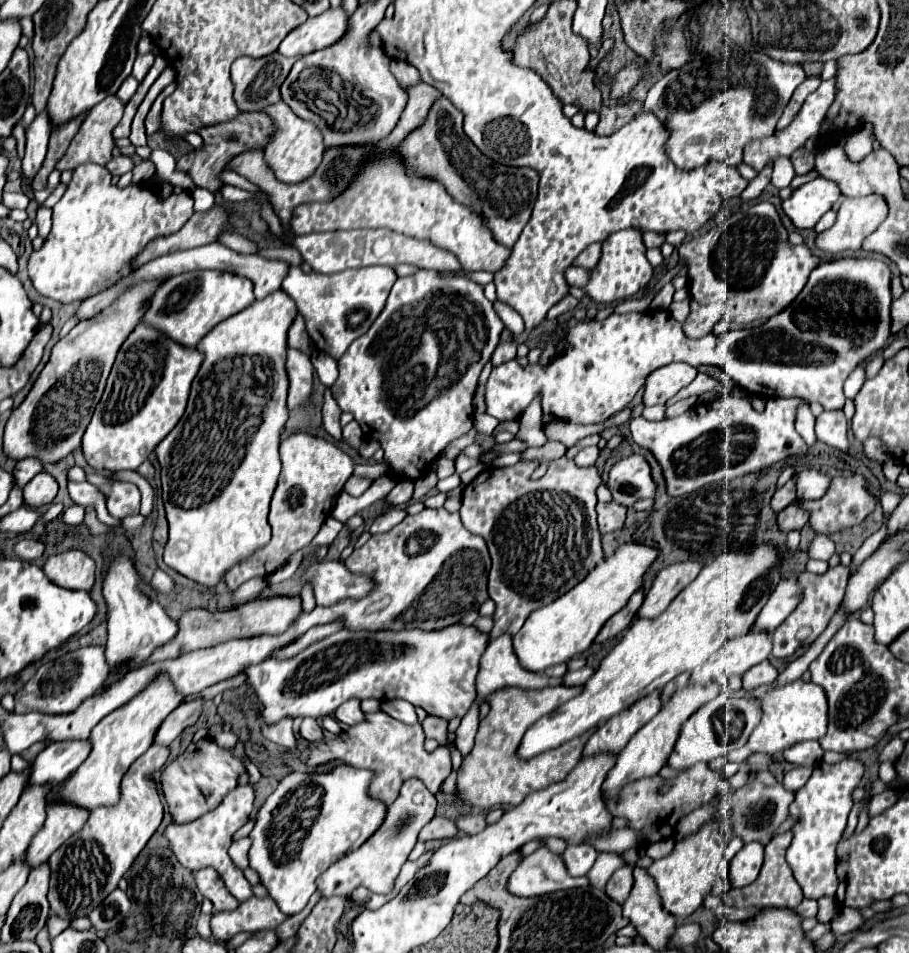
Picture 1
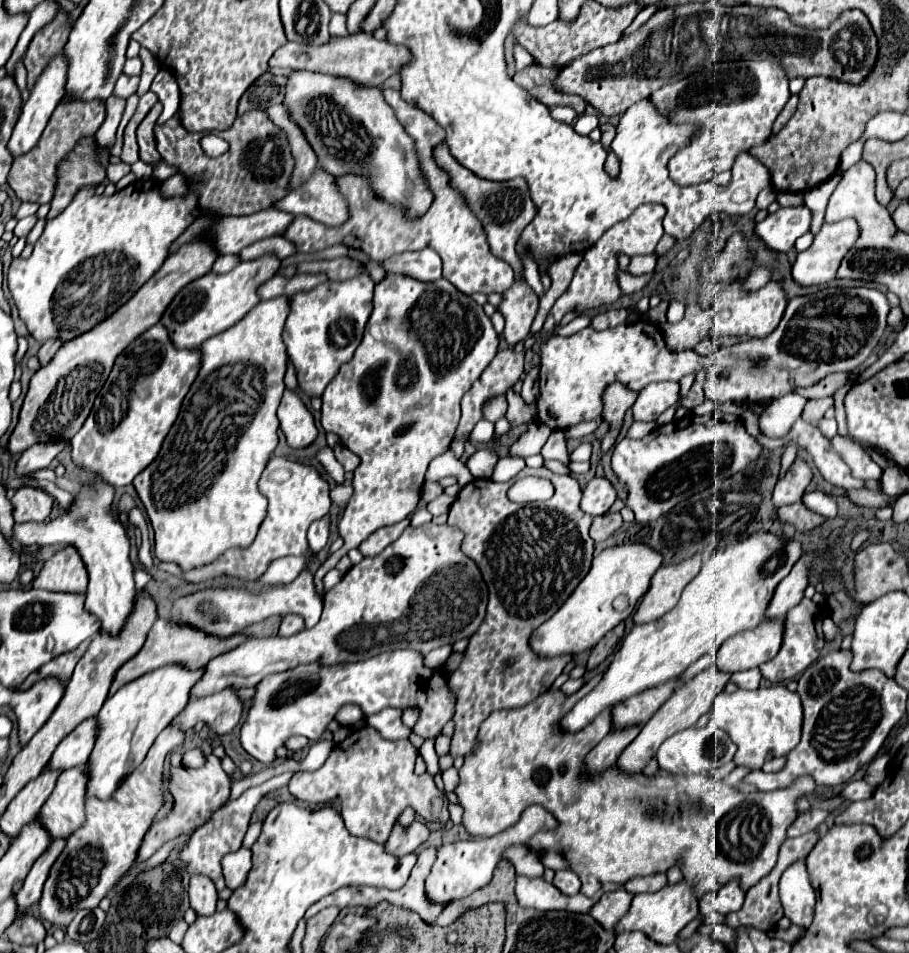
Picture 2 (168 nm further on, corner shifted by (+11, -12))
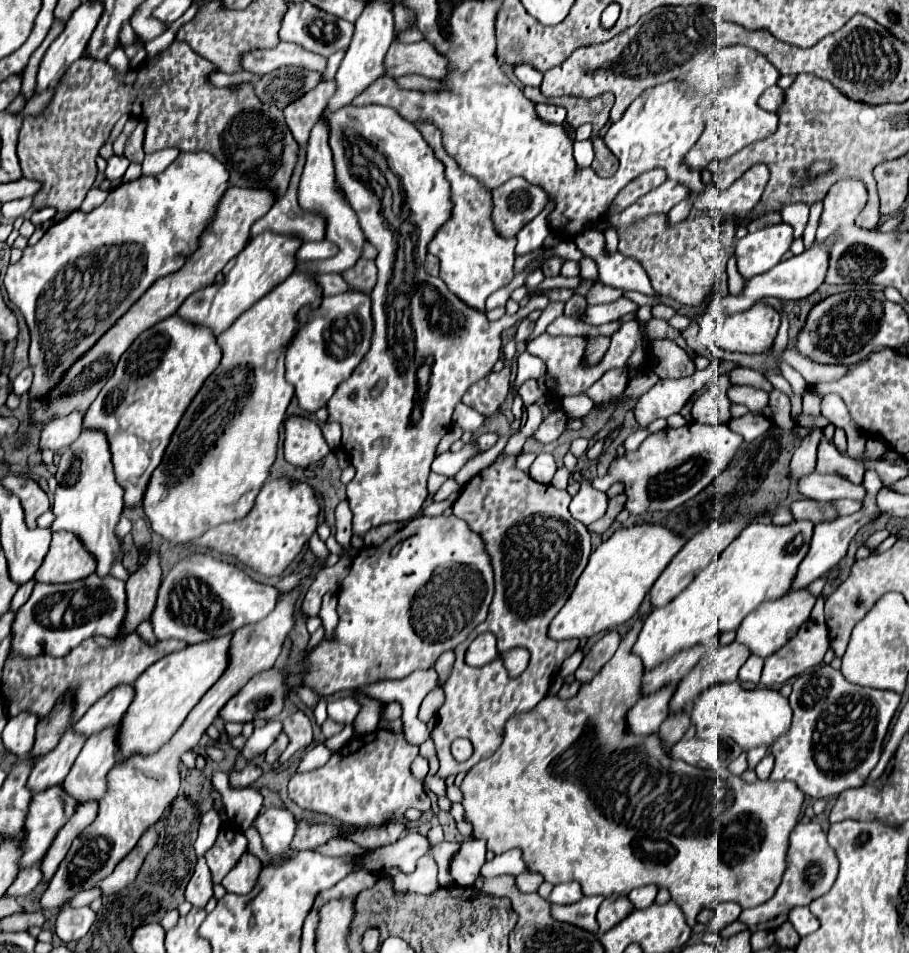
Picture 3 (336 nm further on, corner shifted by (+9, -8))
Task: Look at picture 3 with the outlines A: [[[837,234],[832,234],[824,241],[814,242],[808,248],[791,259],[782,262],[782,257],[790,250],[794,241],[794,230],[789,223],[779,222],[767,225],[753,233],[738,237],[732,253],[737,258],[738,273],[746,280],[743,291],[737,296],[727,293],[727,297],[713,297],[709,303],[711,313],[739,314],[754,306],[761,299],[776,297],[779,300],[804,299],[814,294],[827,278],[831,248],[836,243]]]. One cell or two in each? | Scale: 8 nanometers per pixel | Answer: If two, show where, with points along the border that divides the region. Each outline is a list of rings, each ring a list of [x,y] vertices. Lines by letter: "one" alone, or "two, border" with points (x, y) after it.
A: two, border (781, 262), (777, 262), (764, 272), (746, 280)

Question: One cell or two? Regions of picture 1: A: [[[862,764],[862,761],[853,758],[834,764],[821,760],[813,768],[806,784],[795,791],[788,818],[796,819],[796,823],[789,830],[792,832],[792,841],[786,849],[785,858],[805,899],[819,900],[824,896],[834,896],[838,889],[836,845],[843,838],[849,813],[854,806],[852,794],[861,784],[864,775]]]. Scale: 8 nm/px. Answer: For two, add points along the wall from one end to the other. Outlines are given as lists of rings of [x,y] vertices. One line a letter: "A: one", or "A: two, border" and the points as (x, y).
A: one

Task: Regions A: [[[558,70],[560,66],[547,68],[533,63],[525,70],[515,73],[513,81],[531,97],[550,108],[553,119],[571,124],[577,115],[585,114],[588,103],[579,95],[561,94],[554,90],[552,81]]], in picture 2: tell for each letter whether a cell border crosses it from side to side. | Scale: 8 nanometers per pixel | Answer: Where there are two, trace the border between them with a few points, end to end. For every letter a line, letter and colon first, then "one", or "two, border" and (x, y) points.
A: two, border (550, 108), (555, 105), (566, 105), (571, 107), (577, 114)

